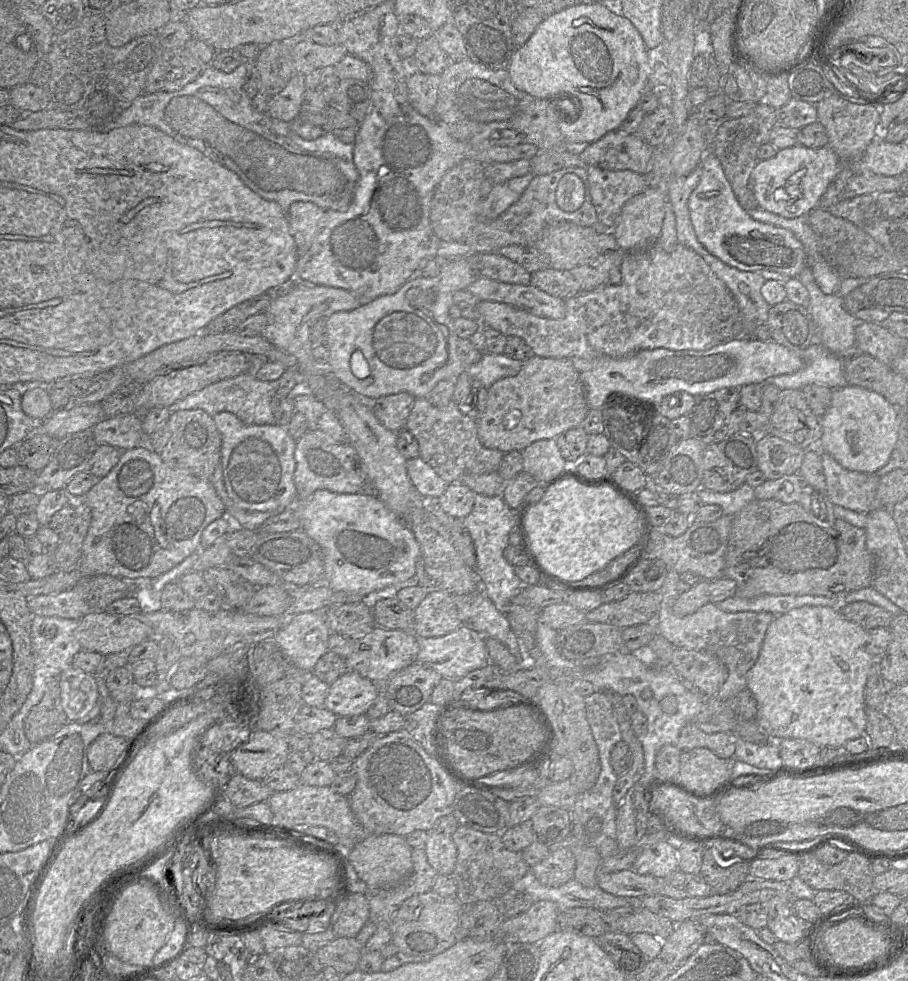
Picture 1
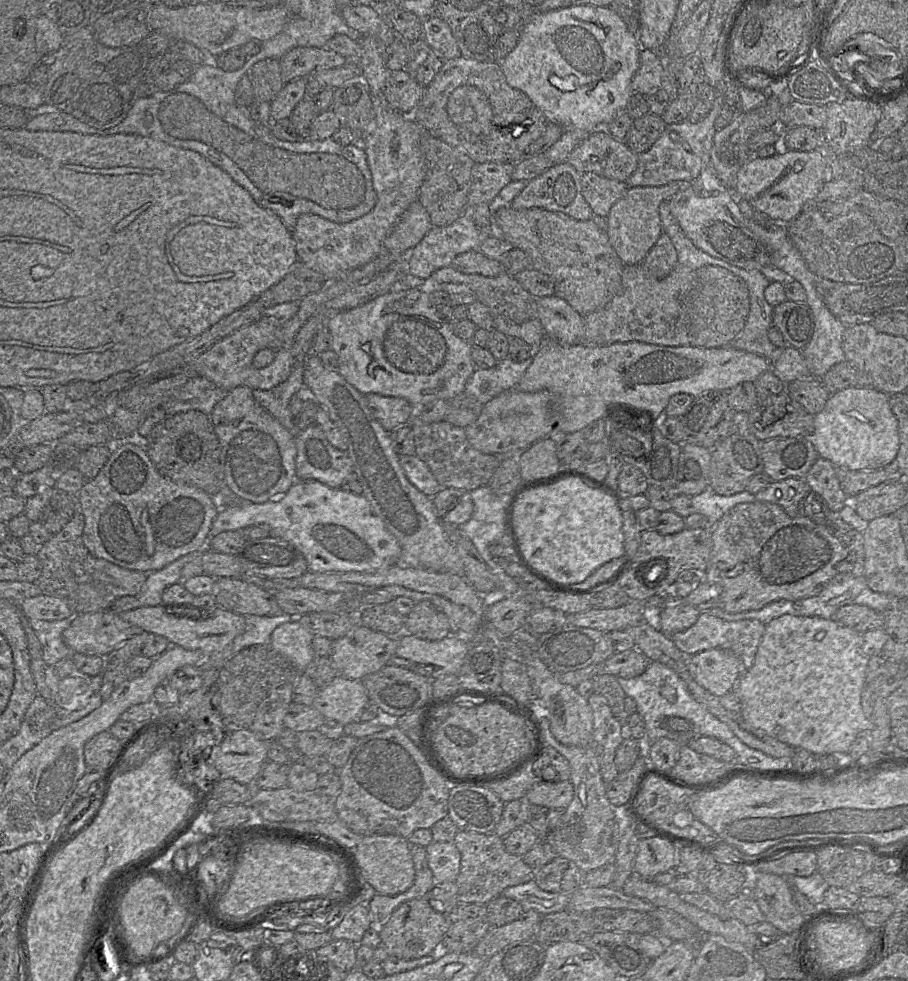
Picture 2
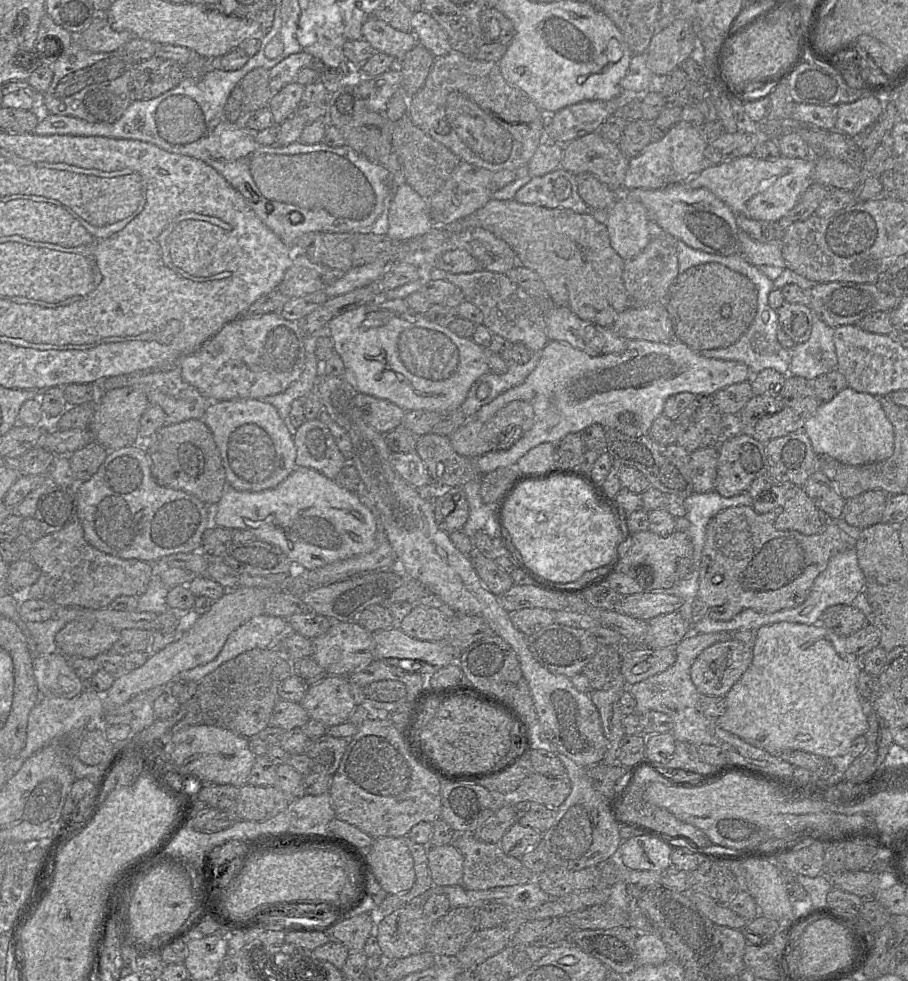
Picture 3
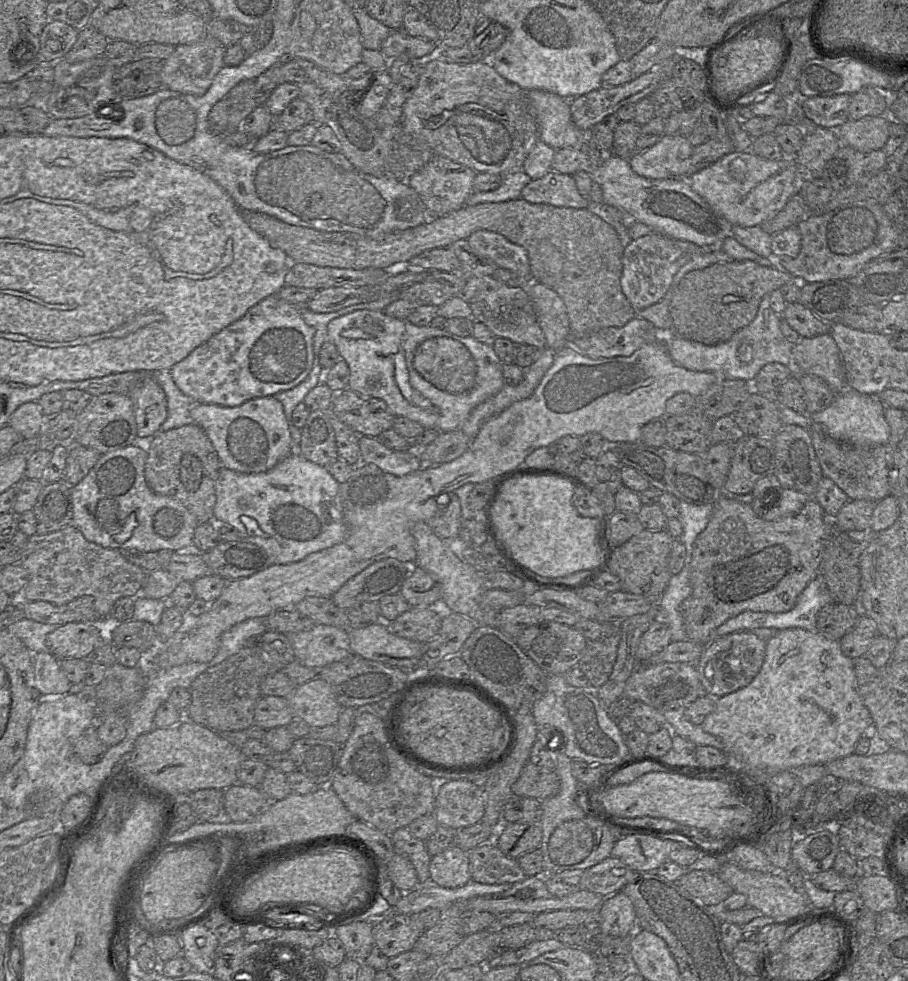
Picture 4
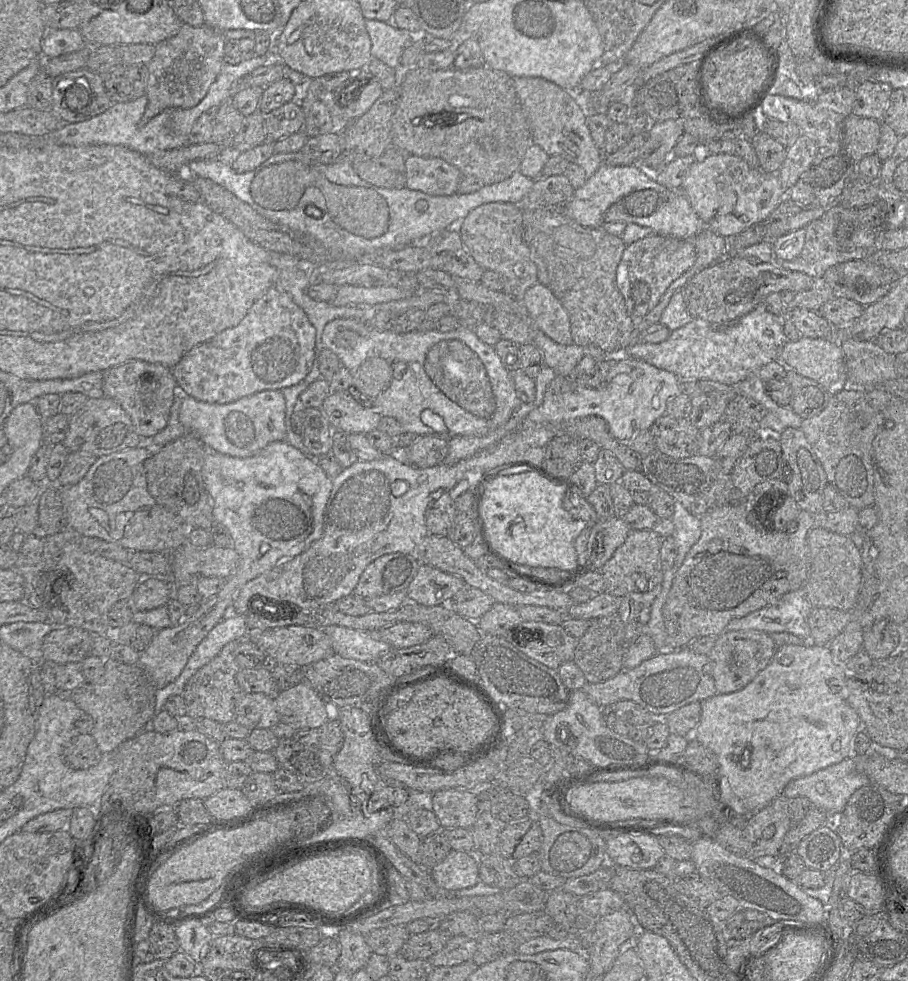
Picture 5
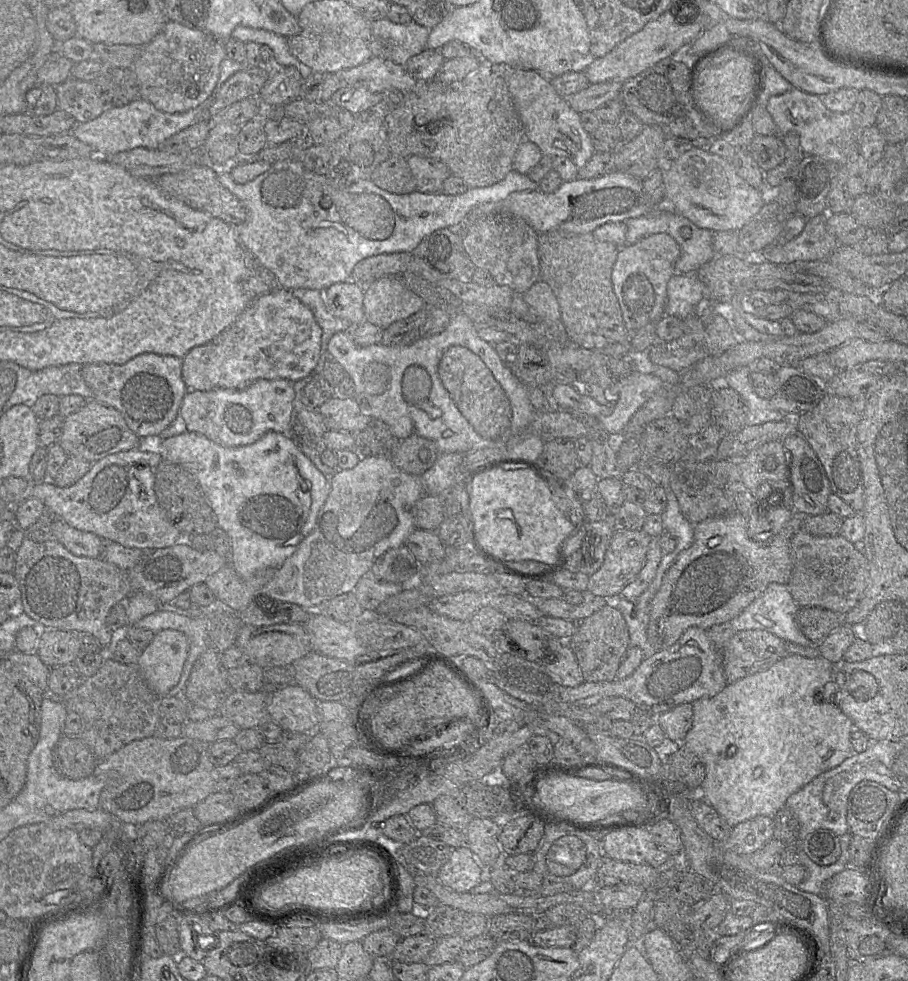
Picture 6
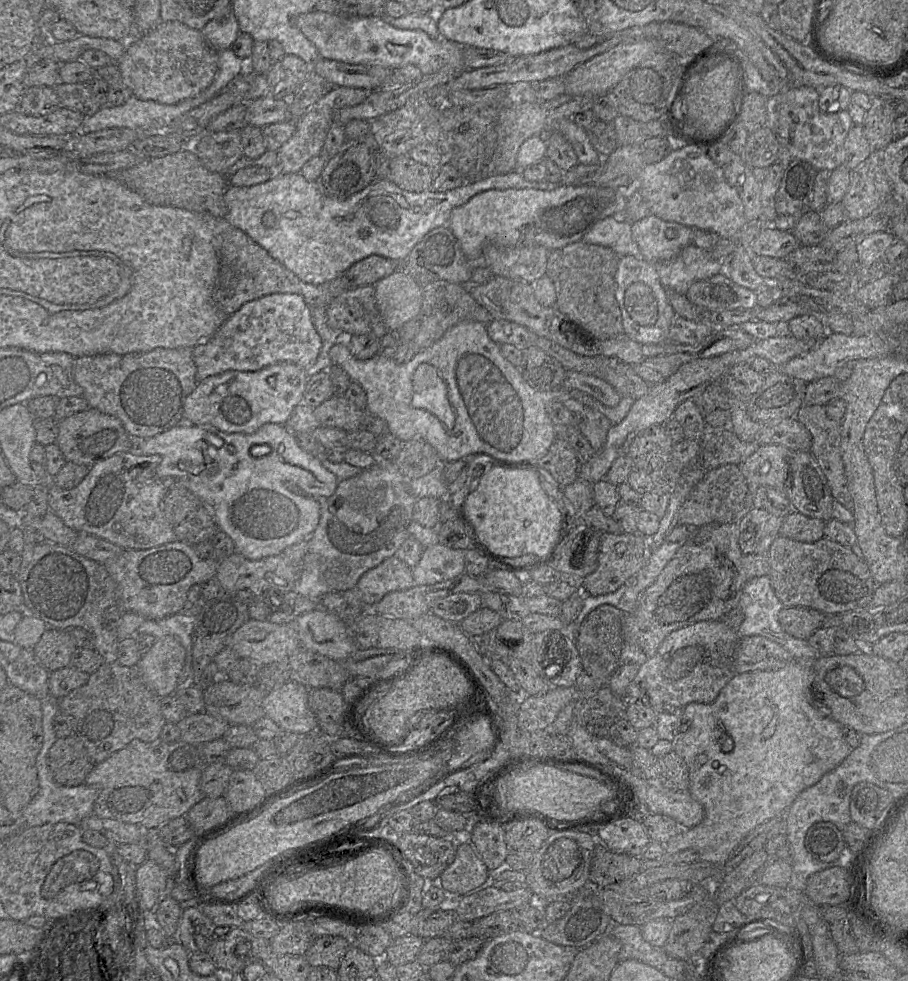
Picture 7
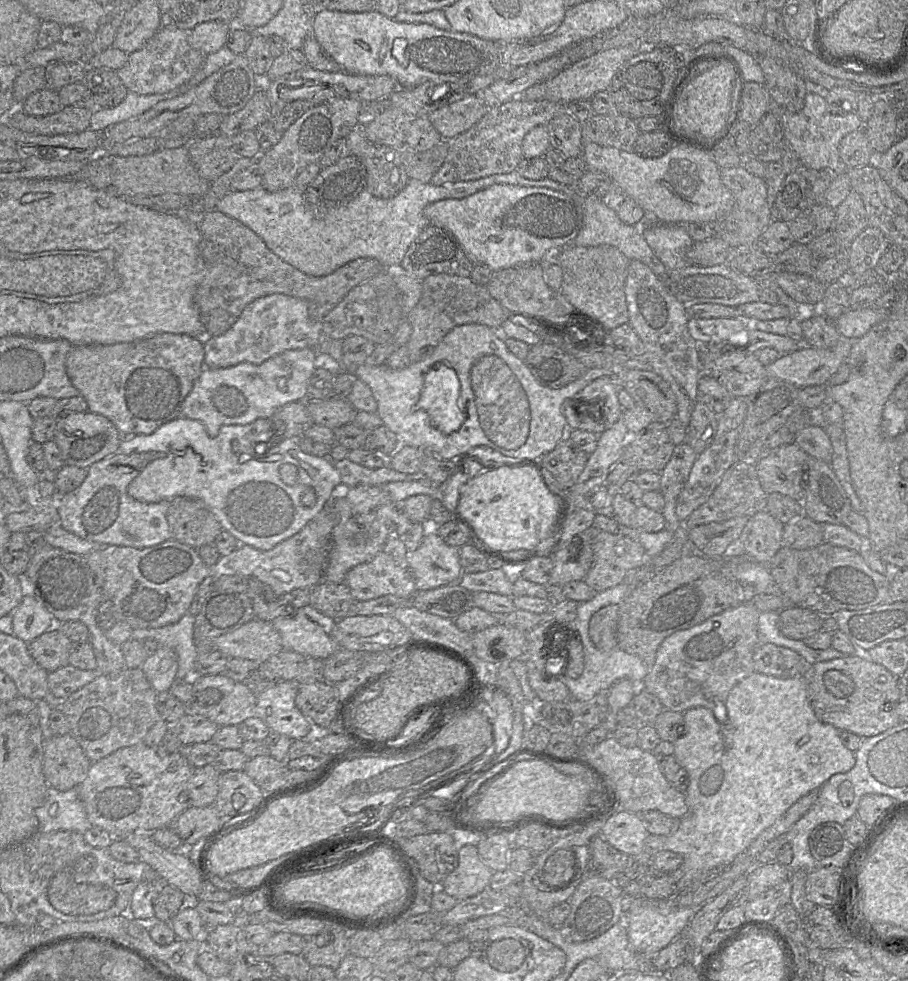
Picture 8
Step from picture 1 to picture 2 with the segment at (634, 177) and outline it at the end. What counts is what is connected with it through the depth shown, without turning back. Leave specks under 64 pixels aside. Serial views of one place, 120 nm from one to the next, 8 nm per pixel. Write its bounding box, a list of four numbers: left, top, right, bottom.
[582,172,629,217]

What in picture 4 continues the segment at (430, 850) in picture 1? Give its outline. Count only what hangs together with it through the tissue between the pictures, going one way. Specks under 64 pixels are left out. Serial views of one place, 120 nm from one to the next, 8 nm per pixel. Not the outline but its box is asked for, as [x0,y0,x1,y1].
[429,843,471,888]

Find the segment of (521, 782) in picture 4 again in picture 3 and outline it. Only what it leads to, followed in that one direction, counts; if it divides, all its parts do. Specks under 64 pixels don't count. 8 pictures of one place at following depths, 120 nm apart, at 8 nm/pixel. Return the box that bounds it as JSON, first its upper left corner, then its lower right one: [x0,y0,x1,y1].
[508,772,571,809]

